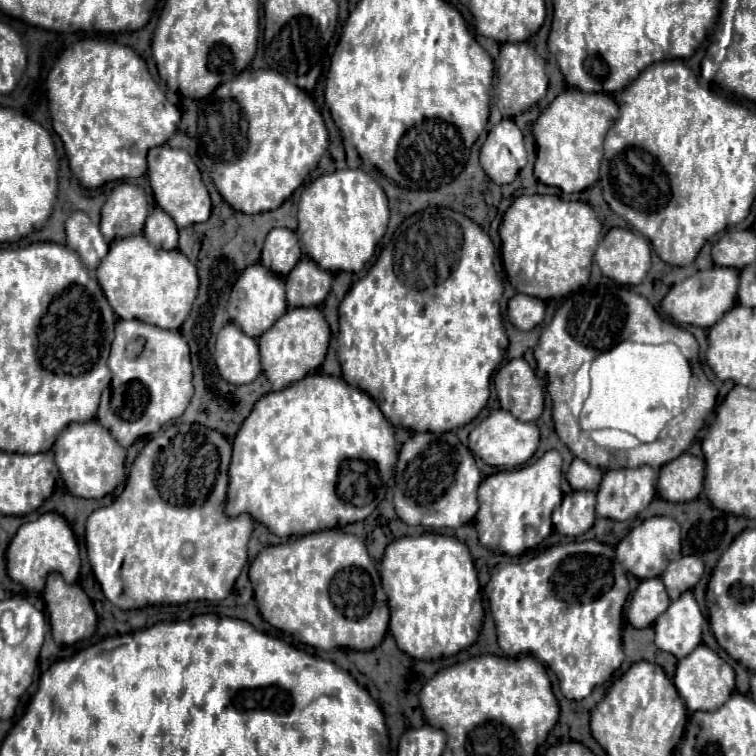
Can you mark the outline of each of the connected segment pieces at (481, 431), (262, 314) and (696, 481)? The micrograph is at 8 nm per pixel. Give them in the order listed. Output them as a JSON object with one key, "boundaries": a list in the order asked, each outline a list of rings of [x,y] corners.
{"boundaries":[[[[495,410],[491,412],[471,434],[469,434],[469,448],[475,456],[479,456],[483,462],[491,466],[521,466],[527,462],[539,446],[539,428],[535,422],[521,422],[511,416],[507,410]]],[[[253,264],[253,266],[245,268],[243,274],[239,276],[239,280],[235,282],[231,300],[229,300],[229,316],[233,322],[235,322],[235,310],[237,310],[237,324],[241,326],[241,330],[251,338],[259,338],[287,310],[285,280],[281,276],[273,274],[271,270],[263,268],[261,264]]],[[[681,454],[661,468],[657,495],[667,502],[691,502],[703,490],[705,462],[691,454]]]]}

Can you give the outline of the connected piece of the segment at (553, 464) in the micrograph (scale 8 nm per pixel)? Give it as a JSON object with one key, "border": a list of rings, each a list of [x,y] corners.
{"border":[[[549,450],[531,466],[487,476],[479,486],[479,512],[475,516],[479,542],[503,554],[521,556],[525,550],[545,540],[553,530],[551,512],[561,504],[563,496],[559,488],[561,464],[561,454]]]}

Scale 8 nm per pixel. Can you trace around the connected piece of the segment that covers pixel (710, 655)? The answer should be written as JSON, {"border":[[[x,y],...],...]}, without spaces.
{"border":[[[699,644],[699,648],[695,648],[695,652],[691,652],[691,656],[685,656],[683,660],[679,660],[677,664],[677,674],[675,674],[675,686],[679,696],[683,698],[685,706],[691,712],[697,710],[715,710],[721,708],[729,696],[735,690],[735,672],[733,668],[709,646]]]}

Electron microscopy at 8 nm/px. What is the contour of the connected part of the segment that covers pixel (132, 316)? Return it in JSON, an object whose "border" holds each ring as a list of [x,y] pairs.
{"border":[[[143,234],[111,242],[109,254],[97,268],[97,280],[123,320],[143,320],[159,328],[179,330],[191,312],[197,296],[197,270],[179,250],[159,250],[151,246]]]}

